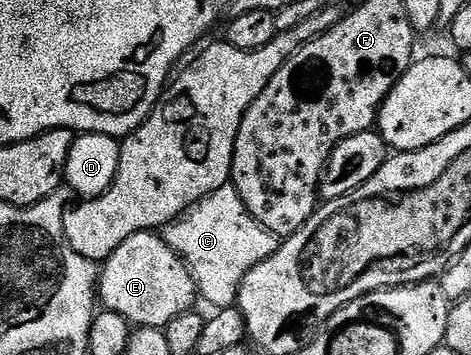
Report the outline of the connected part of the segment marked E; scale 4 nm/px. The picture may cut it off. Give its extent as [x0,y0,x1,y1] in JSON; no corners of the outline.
[98,231,198,329]

